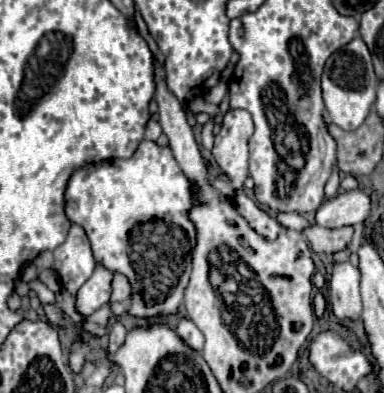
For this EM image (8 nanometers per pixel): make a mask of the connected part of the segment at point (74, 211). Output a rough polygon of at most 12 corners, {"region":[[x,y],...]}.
{"region":[[169,146],[85,164],[65,214],[133,286],[129,314],[177,312],[191,182]]}

